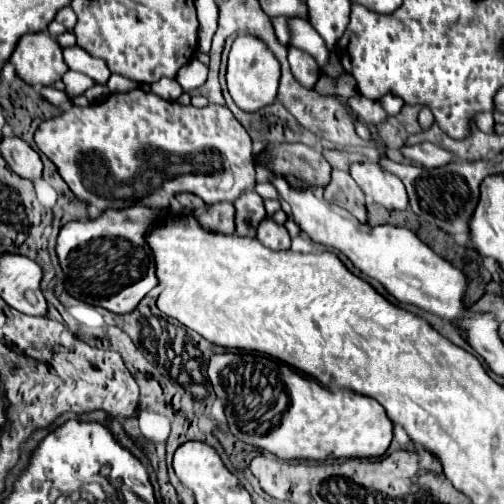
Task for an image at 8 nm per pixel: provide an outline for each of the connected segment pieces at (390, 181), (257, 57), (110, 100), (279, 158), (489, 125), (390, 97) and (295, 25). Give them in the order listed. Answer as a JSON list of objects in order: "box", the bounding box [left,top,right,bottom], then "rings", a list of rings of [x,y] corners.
[{"box":[349,162,409,210],"rings":[[[353,162],[349,172],[363,190],[366,205],[376,203],[385,206],[387,210],[407,208],[409,200],[403,182],[395,174],[387,172],[379,162]]]},{"box":[227,36,279,112],"rings":[[[237,36],[227,62],[227,86],[231,98],[241,110],[257,112],[263,106],[273,104],[277,96],[279,76],[279,62],[275,60],[273,52],[267,52],[267,46],[261,40],[255,40],[255,36]]]},{"box":[35,88,255,210],"rings":[[[141,88],[125,94],[109,94],[103,102],[89,104],[85,108],[71,106],[63,114],[39,124],[35,132],[35,144],[57,166],[57,172],[67,182],[75,198],[97,206],[99,210],[119,210],[135,204],[159,208],[167,206],[167,200],[161,202],[159,194],[167,194],[169,198],[181,192],[197,194],[205,204],[217,204],[223,200],[233,202],[245,190],[255,186],[255,158],[251,150],[251,138],[227,106],[181,106]]]},{"box":[257,144,331,190],"rings":[[[267,144],[257,156],[257,166],[277,174],[295,172],[314,189],[323,190],[331,181],[329,162],[305,144]]]},{"box":[475,112,495,134],"rings":[[[479,112],[475,114],[475,124],[481,132],[487,132],[487,134],[493,134],[493,124],[495,124],[493,115],[490,112]]]},{"box":[381,94,403,116],"rings":[[[385,94],[385,96],[381,98],[381,104],[383,104],[383,108],[385,108],[385,112],[387,112],[389,116],[395,116],[395,114],[401,111],[403,100],[395,94]]]},{"box":[291,20,331,68],"rings":[[[293,20],[291,30],[295,32],[295,36],[291,36],[291,44],[295,48],[311,54],[315,58],[315,62],[319,64],[319,68],[325,68],[331,60],[331,52],[325,46],[323,38],[317,36],[317,32],[311,28],[311,24],[307,24],[307,20]]]}]

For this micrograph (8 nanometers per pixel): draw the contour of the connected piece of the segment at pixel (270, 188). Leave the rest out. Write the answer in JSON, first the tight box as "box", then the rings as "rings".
{"box":[255,180,279,200],"rings":[[[261,180],[261,182],[257,182],[257,186],[255,186],[255,192],[263,198],[263,200],[279,200],[279,192],[275,190],[275,186],[269,182],[269,180]]]}

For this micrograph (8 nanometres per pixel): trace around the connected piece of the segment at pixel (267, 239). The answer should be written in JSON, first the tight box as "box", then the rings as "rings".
{"box":[257,218,291,250],"rings":[[[265,218],[261,224],[259,224],[259,232],[257,232],[257,240],[271,248],[271,250],[287,250],[291,246],[291,238],[289,238],[289,232],[285,230],[285,226],[281,224],[275,224],[271,218]]]}

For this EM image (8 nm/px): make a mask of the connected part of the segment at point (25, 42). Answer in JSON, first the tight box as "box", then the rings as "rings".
{"box":[9,32,69,86],"rings":[[[37,32],[37,34],[29,34],[29,36],[23,36],[9,62],[15,66],[15,72],[17,76],[29,84],[29,86],[51,86],[55,84],[57,80],[63,78],[63,74],[69,70],[67,64],[63,62],[63,56],[61,56],[61,46],[55,42],[55,38],[51,38],[47,32]]]}

